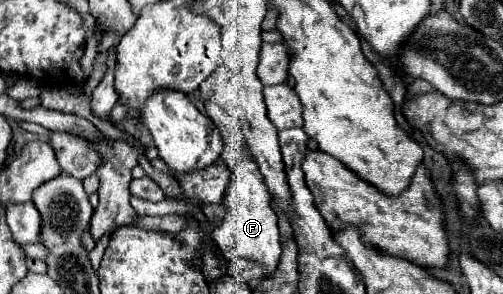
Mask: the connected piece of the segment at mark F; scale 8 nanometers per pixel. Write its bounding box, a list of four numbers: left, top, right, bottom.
[212,151,282,277]

